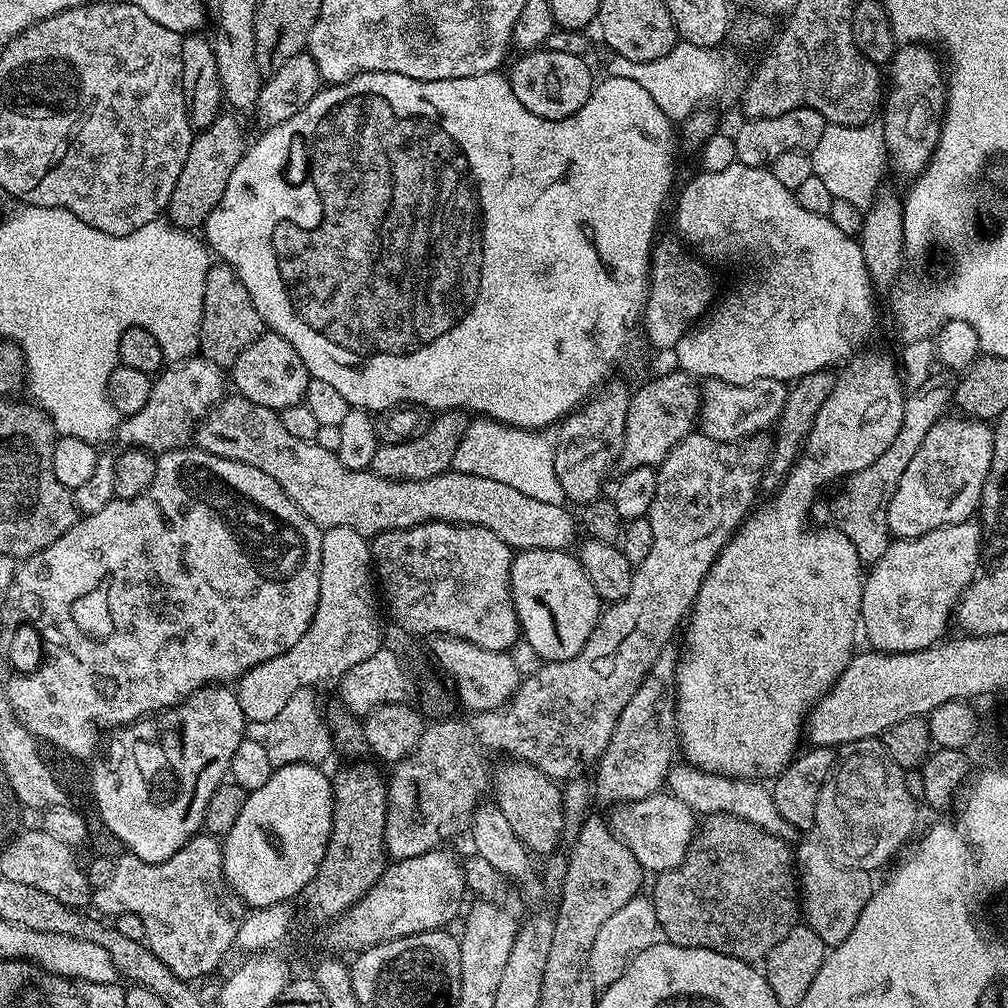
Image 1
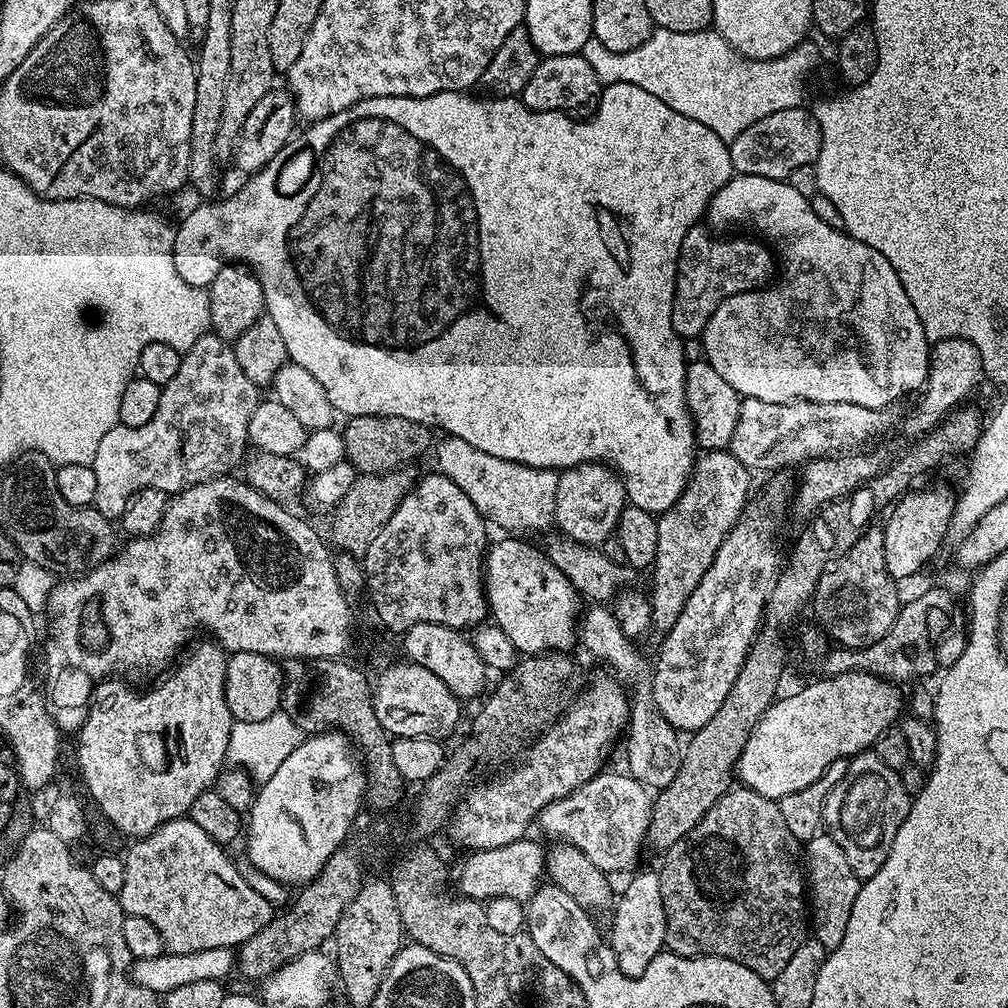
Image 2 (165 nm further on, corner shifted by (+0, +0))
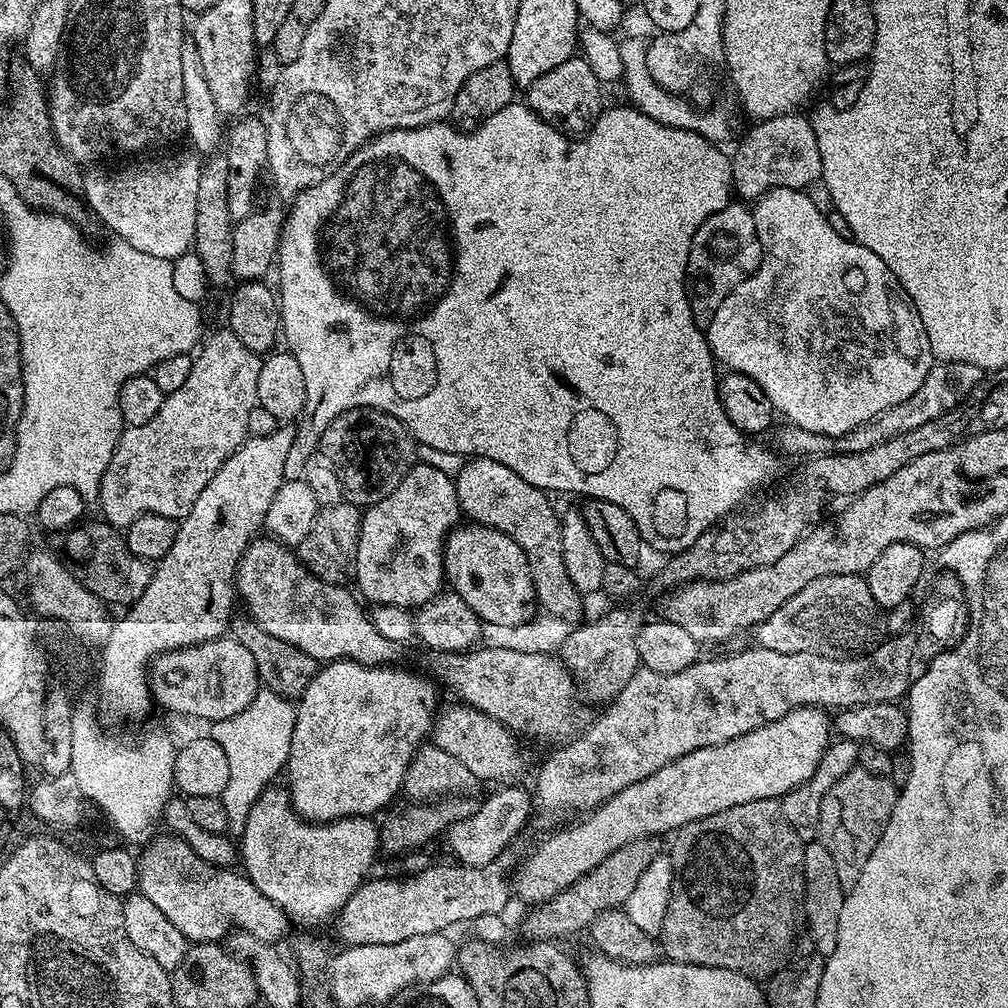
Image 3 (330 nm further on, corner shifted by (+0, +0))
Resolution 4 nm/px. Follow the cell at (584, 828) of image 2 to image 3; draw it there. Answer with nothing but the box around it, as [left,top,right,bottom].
[446,786,528,868]

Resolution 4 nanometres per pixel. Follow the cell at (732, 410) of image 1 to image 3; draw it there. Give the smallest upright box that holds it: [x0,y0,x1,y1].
[780,360,982,458]

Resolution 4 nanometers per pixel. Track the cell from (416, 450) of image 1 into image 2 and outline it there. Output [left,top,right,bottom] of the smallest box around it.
[331,466,418,558]

